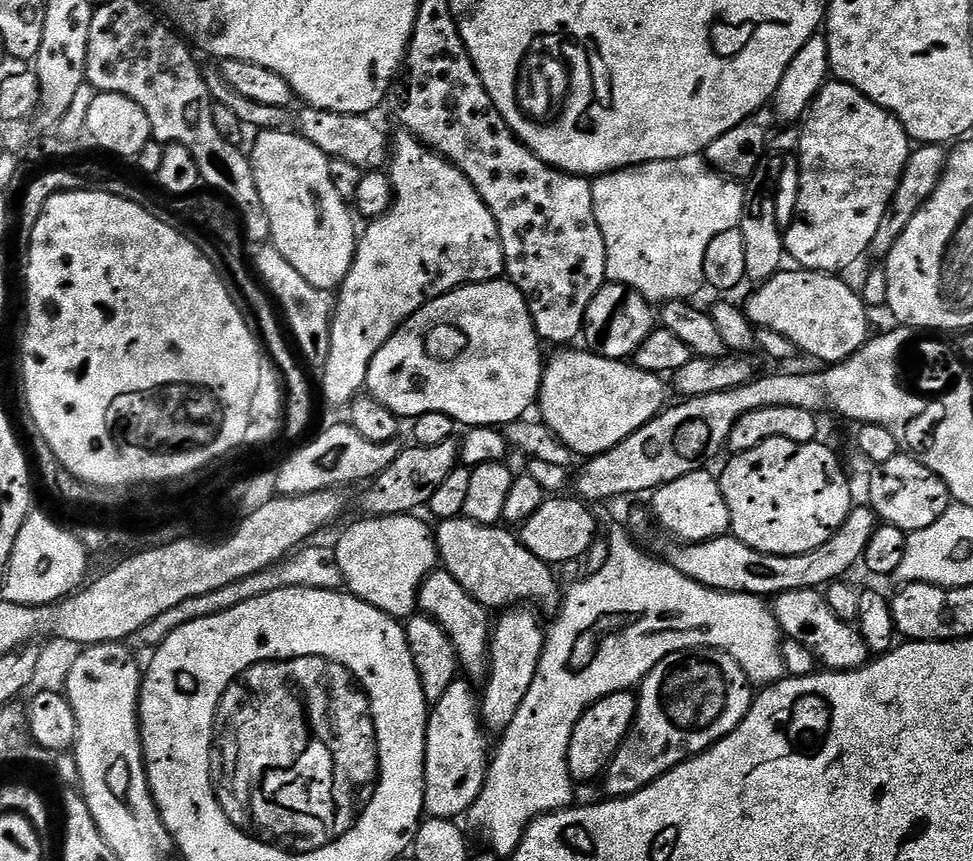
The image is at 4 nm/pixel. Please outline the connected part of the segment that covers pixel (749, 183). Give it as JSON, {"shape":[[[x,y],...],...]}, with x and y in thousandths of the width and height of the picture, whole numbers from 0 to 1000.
{"shape":[[[806,146],[801,150],[789,164],[789,172],[783,179],[775,202],[769,206],[765,214],[765,238],[763,239],[763,253],[761,254],[760,267],[767,285],[767,322],[770,326],[774,325],[774,331],[780,332],[785,326],[797,321],[803,315],[805,302],[808,302],[808,289],[806,275],[804,273],[804,260],[802,265],[802,246],[798,243],[798,217],[802,214],[802,203],[806,200],[806,185],[810,180],[819,175],[822,166],[822,154],[817,148]]]}

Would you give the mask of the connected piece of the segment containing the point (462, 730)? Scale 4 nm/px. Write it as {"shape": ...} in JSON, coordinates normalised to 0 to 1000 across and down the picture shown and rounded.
{"shape":[[[470,787],[470,790],[459,799],[458,806],[454,806],[454,811],[450,811],[450,815],[443,819],[440,829],[440,842],[438,843],[438,876],[436,877],[436,942],[446,952],[469,952],[480,945],[480,943],[485,940],[485,933],[493,925],[493,919],[497,912],[497,905],[502,902],[504,864],[502,869],[501,857],[503,858],[503,856],[499,854],[499,847],[493,833],[493,819],[491,816],[490,805],[489,808],[485,805],[485,799],[480,792],[482,793],[480,789]]]}

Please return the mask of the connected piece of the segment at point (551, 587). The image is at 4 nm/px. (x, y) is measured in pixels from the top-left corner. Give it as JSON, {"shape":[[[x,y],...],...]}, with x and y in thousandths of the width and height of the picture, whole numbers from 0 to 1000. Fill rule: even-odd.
{"shape":[[[468,599],[465,604],[454,604],[447,610],[446,621],[448,624],[448,639],[450,642],[451,654],[454,656],[455,663],[461,664],[467,671],[467,676],[471,676],[471,681],[475,681],[475,685],[479,685],[479,690],[486,692],[491,700],[496,702],[503,708],[522,708],[527,704],[539,704],[544,697],[547,702],[567,702],[570,703],[573,697],[573,688],[571,692],[571,669],[568,661],[561,653],[557,653],[553,648],[549,648],[549,643],[545,643],[545,639],[541,639],[541,634],[535,630],[533,621],[522,618],[523,614],[518,611],[511,611],[508,609],[492,609],[486,604],[479,604],[476,599]]]}

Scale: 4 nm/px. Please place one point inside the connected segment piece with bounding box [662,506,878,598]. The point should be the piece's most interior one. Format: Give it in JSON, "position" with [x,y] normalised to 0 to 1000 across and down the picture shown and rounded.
{"position":[746,655]}

